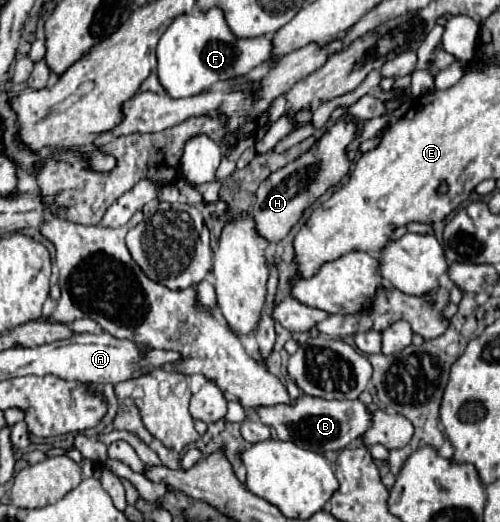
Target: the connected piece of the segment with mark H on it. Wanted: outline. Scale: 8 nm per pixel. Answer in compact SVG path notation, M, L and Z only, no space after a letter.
M339 119L331 129L323 133L323 137L317 141L317 145L311 147L307 153L303 153L299 159L291 161L283 169L271 173L257 189L255 203L249 207L249 215L255 221L255 231L267 239L269 243L281 241L289 229L299 221L301 213L317 199L321 197L331 185L337 185L347 173L349 173L349 159L345 155L345 147L355 137L355 125L349 119Z

